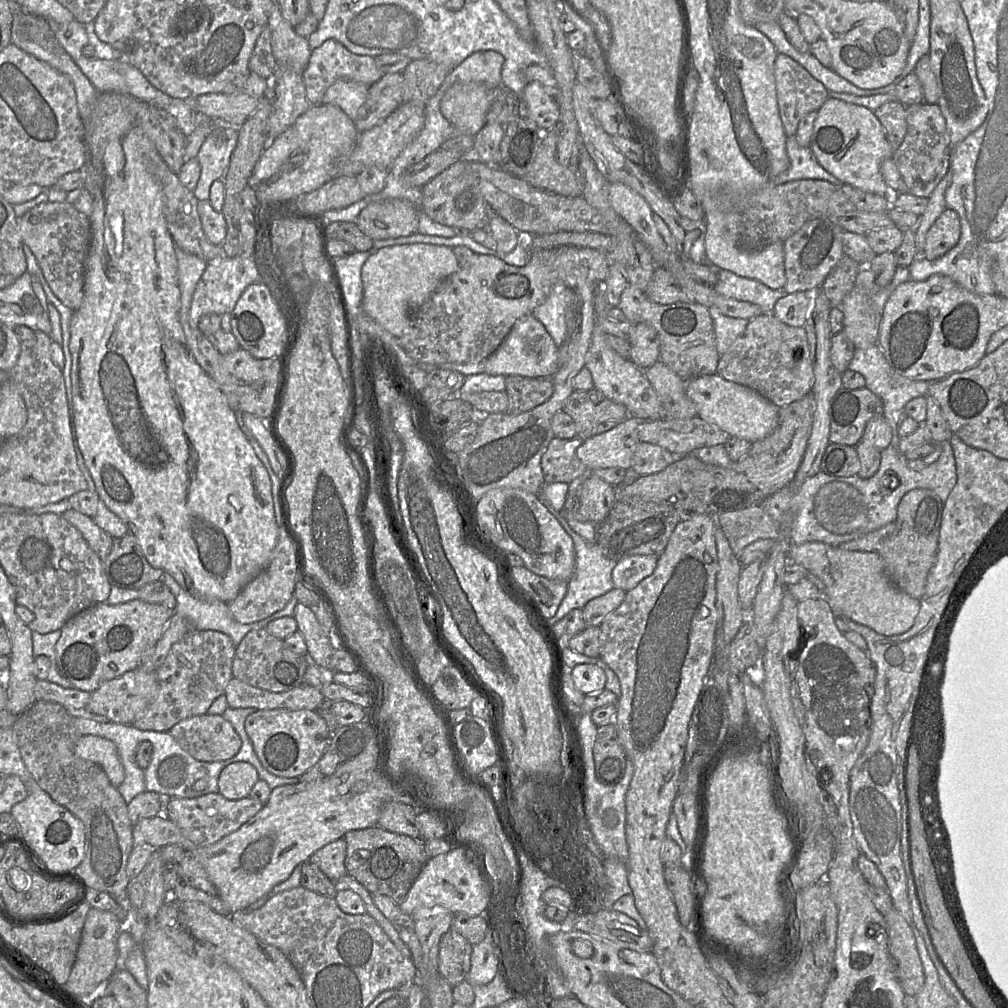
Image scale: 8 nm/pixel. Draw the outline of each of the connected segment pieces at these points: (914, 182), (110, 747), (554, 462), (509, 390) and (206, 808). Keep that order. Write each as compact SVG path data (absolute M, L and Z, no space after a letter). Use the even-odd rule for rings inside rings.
M917 103L906 107L907 133L892 158L908 194L929 198L950 168L950 140L938 104Z
M93 735L81 736L74 750L80 758L99 765L115 788L123 782L124 768L117 747L111 740Z
M580 436L571 439L554 437L541 459L545 483L571 483L576 478L587 474L587 467L577 456L577 449L584 440Z
M506 376L505 390L509 404L506 413L518 415L546 402L554 392L552 378Z
M216 792L196 798L171 798L166 805L166 816L193 843L198 846L208 846L238 830L264 806L263 803L249 796L241 799L227 799Z

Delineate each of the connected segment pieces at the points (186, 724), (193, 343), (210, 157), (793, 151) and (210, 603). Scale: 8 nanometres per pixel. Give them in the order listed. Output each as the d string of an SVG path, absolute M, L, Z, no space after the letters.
M222 715L194 716L180 721L168 732L185 751L204 762L227 760L242 745L240 736Z
M175 246L178 264L178 284L180 288L179 320L182 325L188 346L196 362L211 375L212 366L209 359L201 352L198 345L198 331L191 325L189 308L196 285L205 271L207 262L190 253L185 252L179 246Z
M216 128L202 143L197 154L201 166L199 181L193 190L200 200L208 200L210 188L227 171L238 140L238 133L232 128Z
M795 136L787 137L786 149L790 160L790 167L774 179L772 186L803 179L824 180L836 186L843 186L845 184L826 171L818 163L811 148L800 146Z
M165 572L159 580L161 580L170 589L170 591L172 592L172 594L176 599L176 607L173 610L173 613L182 617L187 622L191 630L215 630L222 632L228 635L232 639L235 647L239 645L241 640L248 632L252 630L265 628L269 622L275 619L284 616L293 616L294 608L296 604L299 603L298 599L293 595L292 598L287 603L287 605L282 610L277 611L272 615L270 615L269 617L260 620L258 622L250 624L241 624L233 618L230 609L228 607L228 603L219 600L198 599L189 594L187 591L185 591L170 574Z

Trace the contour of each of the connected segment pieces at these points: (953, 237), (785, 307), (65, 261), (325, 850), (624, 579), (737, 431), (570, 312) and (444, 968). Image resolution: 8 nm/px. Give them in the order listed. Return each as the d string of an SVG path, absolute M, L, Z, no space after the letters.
M946 208L928 230L922 256L930 261L940 258L958 243L960 234L959 215Z
M795 292L786 294L776 302L772 314L789 326L804 327L811 309L811 293Z
M45 201L17 219L19 235L35 256L53 294L72 311L83 302L85 263L91 243L89 217L66 201Z
M340 838L317 850L309 861L316 865L331 881L336 882L347 874L346 853L346 842L344 838Z
M633 555L618 560L613 571L614 588L629 591L656 569L659 556Z
M718 374L684 379L685 391L694 403L697 416L730 436L755 443L769 436L778 425L779 407L757 391L725 380Z
M555 280L547 299L533 311L533 315L560 347L570 336L570 331L574 331L578 308L579 299L575 291L564 281Z
M452 929L441 937L438 972L452 987L465 980L470 970L472 951L473 945Z

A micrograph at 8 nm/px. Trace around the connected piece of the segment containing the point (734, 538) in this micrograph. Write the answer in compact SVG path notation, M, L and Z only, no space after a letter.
M750 506L741 510L728 511L716 516L716 523L723 530L729 545L738 558L745 547L759 539L779 536L779 525L767 514L761 506Z

